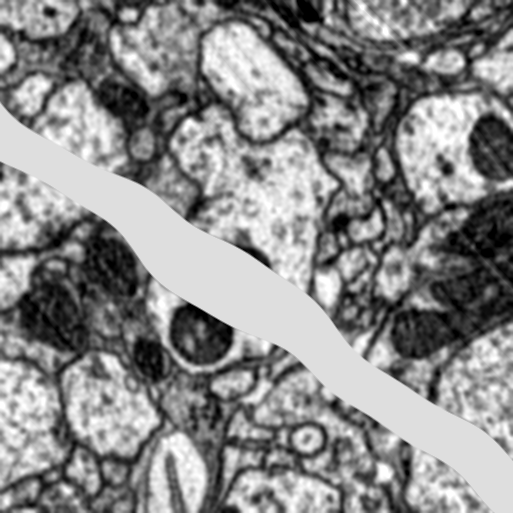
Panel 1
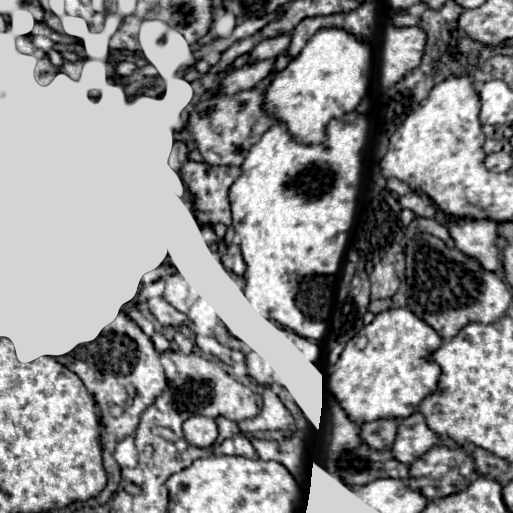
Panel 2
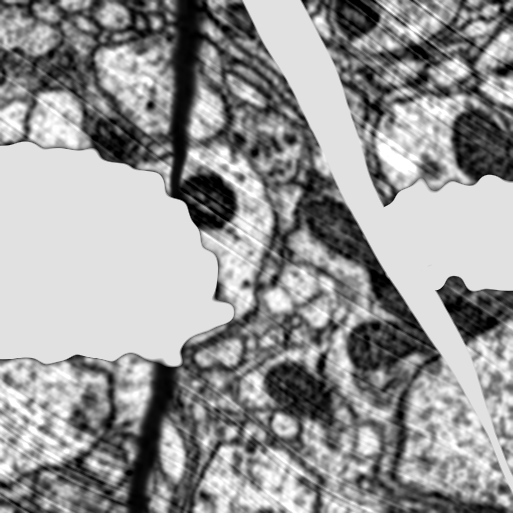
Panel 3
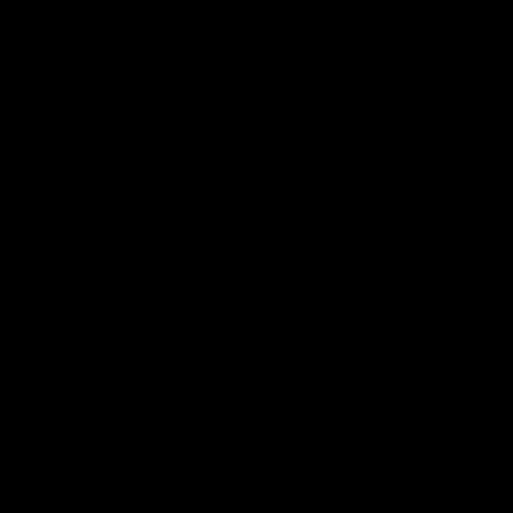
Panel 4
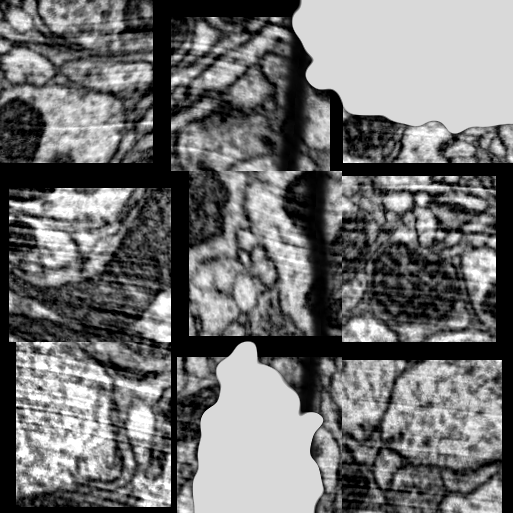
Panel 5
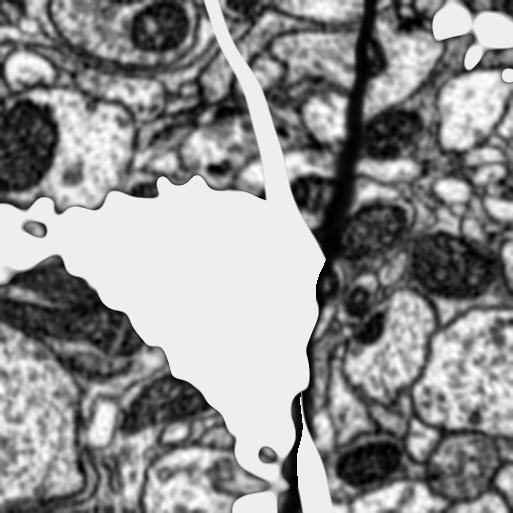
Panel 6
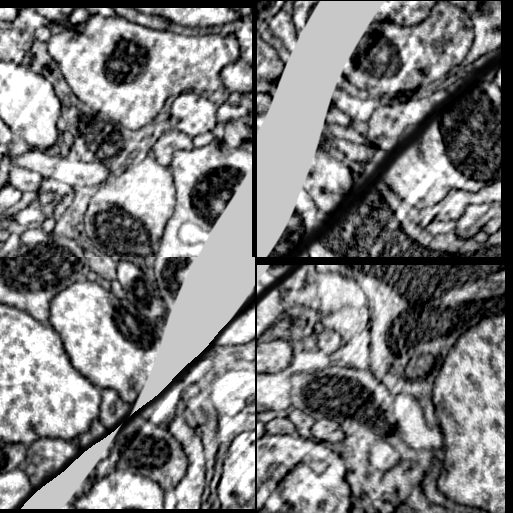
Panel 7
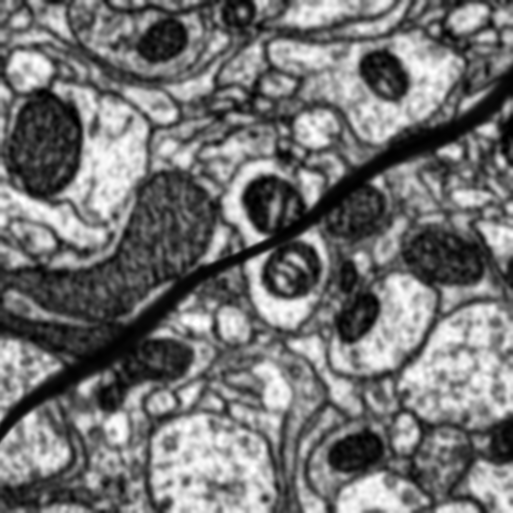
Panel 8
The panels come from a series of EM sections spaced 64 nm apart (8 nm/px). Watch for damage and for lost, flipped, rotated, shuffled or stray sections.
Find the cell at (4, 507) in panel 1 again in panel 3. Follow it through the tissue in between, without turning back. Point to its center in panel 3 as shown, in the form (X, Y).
(22, 489)

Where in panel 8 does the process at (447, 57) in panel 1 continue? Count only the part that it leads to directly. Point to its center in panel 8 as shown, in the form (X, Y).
(25, 71)

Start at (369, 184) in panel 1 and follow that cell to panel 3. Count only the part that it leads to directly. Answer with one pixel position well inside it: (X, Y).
(284, 198)

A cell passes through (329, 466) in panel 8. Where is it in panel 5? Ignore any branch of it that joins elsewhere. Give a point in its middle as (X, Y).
(346, 489)

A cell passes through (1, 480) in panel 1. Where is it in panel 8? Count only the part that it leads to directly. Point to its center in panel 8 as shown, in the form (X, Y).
(490, 361)

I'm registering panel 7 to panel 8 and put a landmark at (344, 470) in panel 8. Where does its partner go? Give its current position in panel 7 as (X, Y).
(159, 465)

